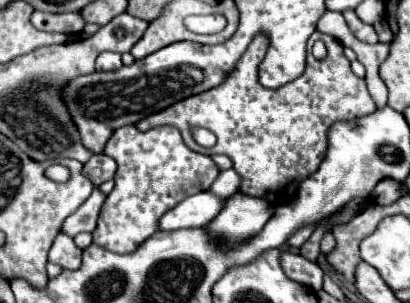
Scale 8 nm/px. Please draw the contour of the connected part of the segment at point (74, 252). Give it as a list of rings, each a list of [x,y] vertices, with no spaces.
[[[60,233],[50,249],[48,259],[52,263],[62,265],[64,269],[78,269],[80,267],[80,253],[82,253],[82,249],[78,249],[68,235]]]

